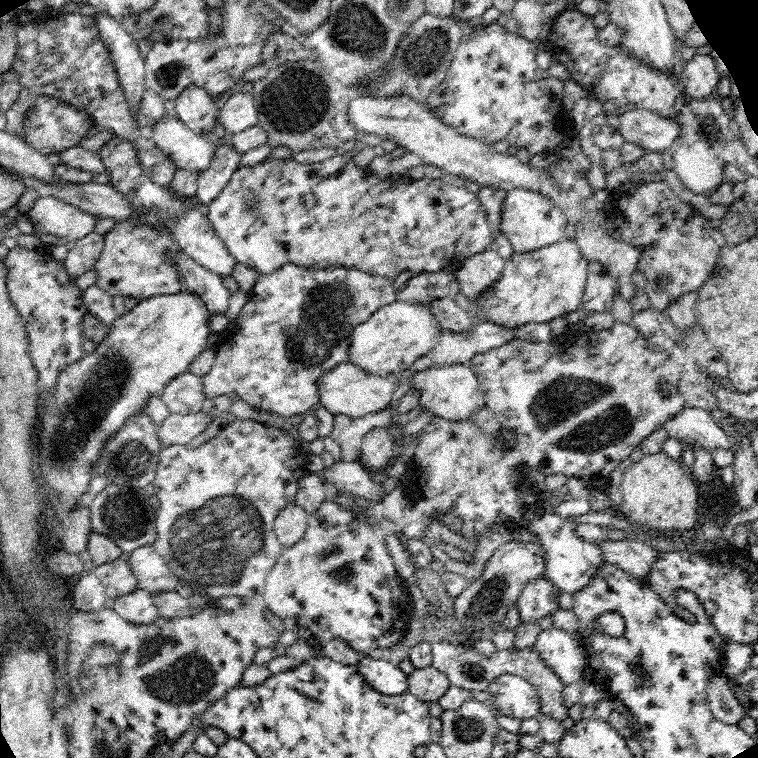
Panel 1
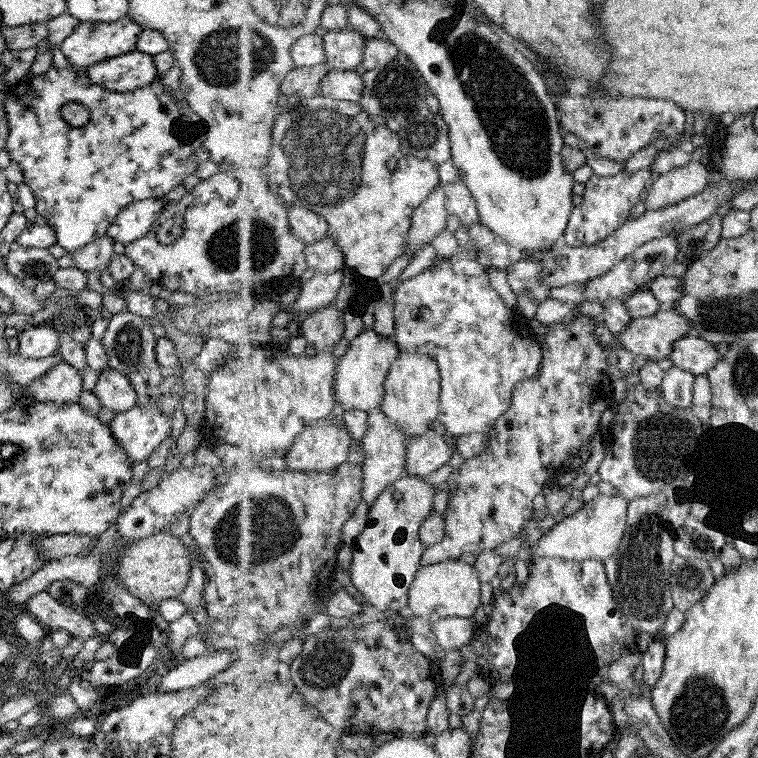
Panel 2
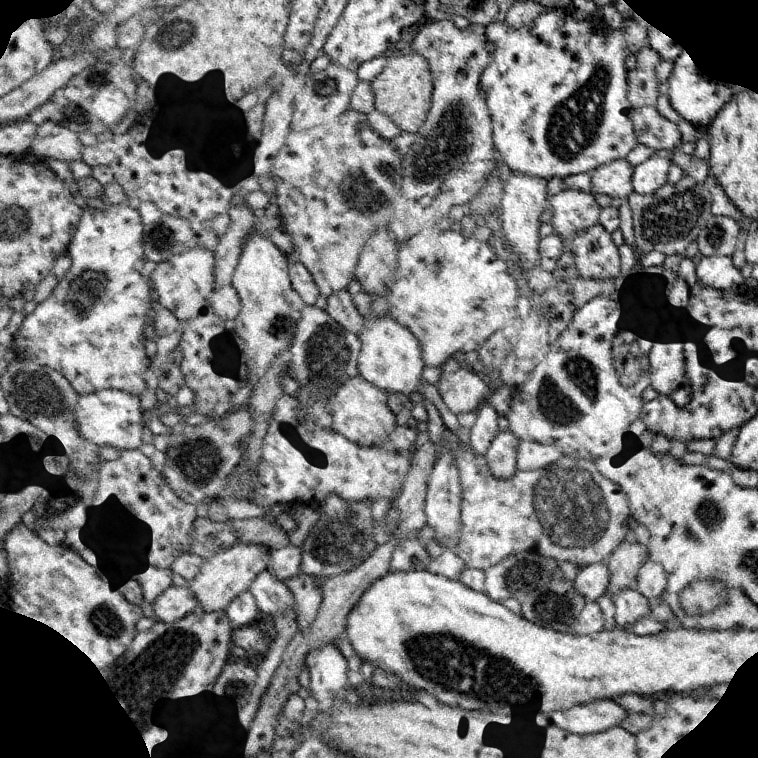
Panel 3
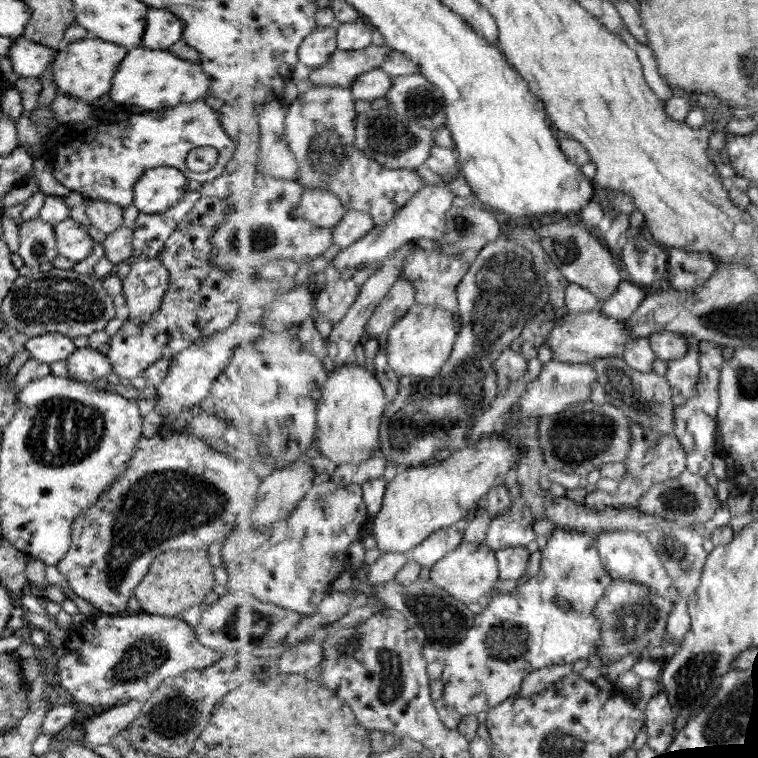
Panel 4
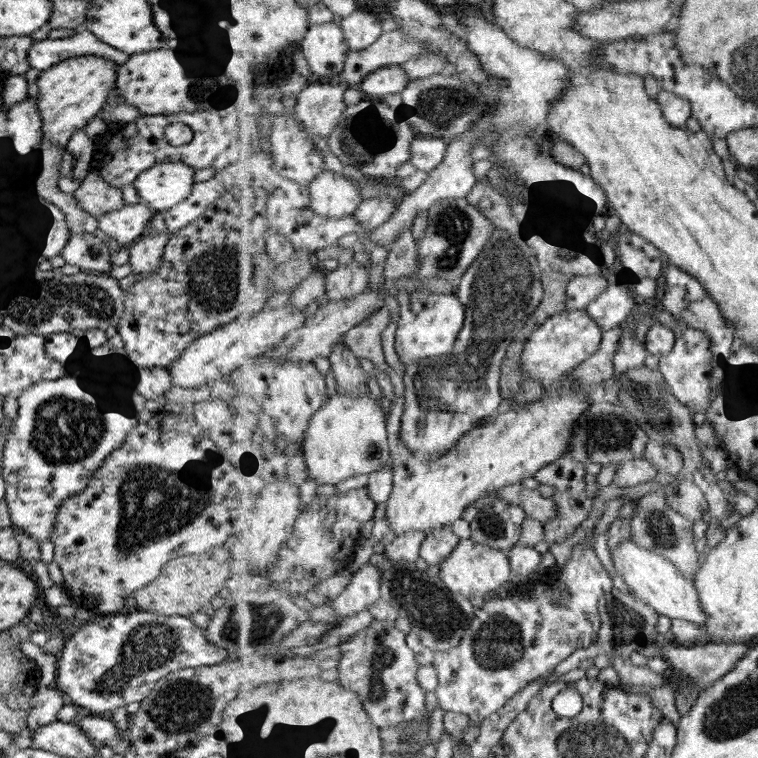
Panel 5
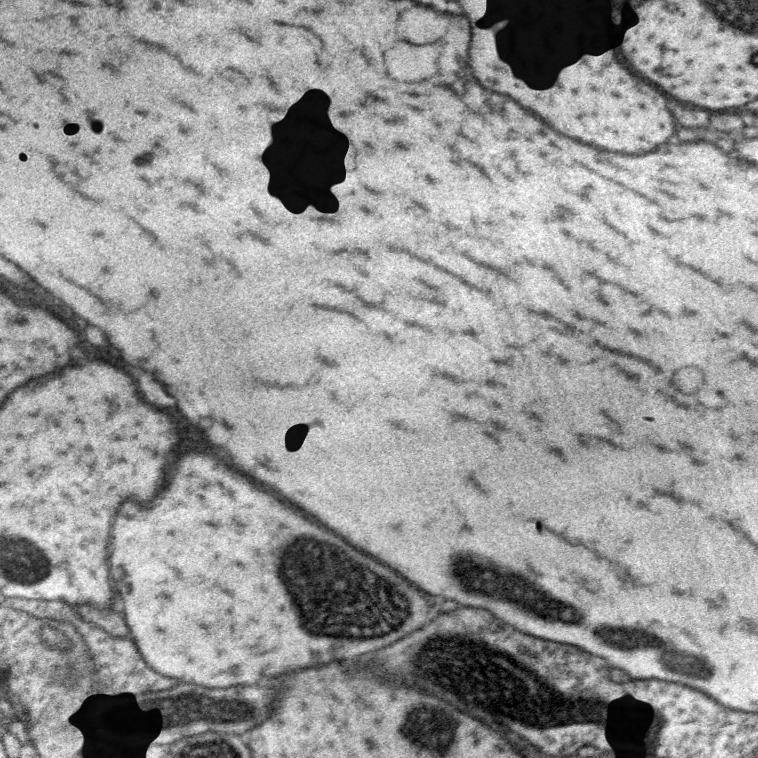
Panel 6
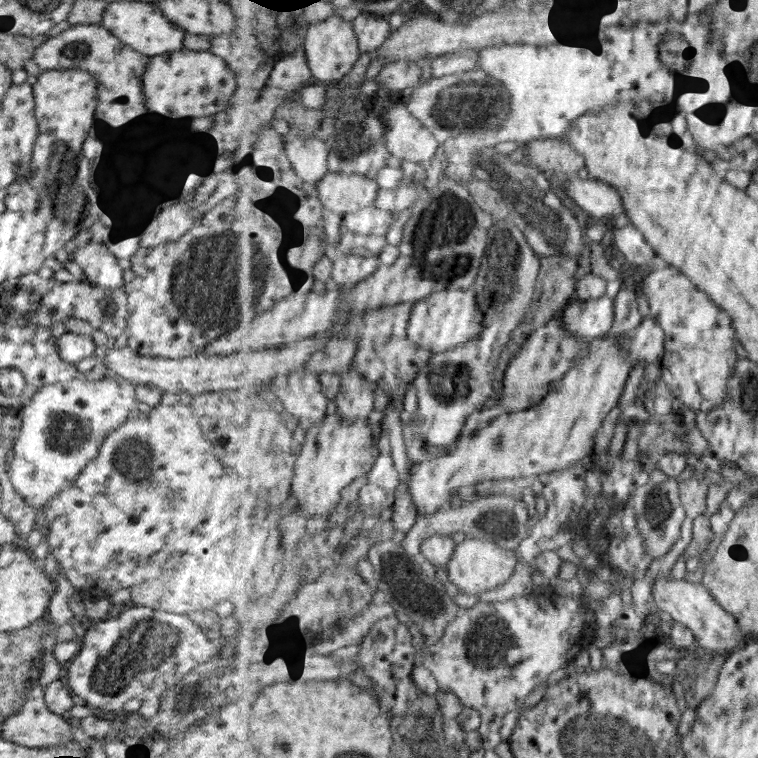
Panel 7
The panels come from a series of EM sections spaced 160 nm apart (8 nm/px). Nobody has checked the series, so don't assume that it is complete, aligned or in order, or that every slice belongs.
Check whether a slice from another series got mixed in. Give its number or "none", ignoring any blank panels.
6

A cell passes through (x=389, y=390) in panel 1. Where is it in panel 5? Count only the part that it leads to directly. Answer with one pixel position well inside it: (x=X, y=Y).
(x=348, y=437)

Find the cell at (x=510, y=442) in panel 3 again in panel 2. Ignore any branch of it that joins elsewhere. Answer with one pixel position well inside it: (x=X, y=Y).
(x=324, y=257)

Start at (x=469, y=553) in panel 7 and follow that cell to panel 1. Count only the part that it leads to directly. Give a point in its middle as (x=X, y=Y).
(x=530, y=220)

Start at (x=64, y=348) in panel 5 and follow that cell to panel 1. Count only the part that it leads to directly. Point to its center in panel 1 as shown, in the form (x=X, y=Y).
(x=515, y=698)

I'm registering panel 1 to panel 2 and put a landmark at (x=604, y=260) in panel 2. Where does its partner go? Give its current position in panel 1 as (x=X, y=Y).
(x=163, y=244)

